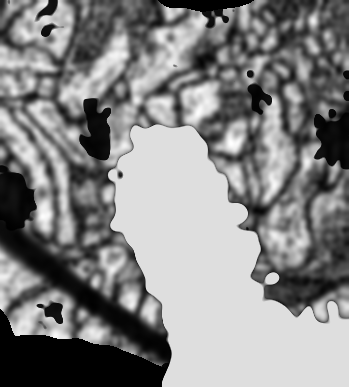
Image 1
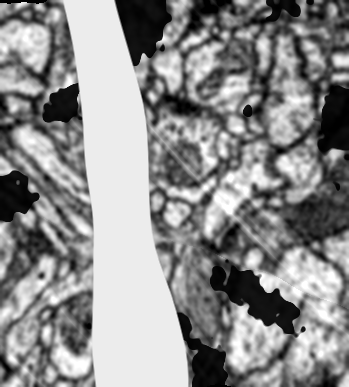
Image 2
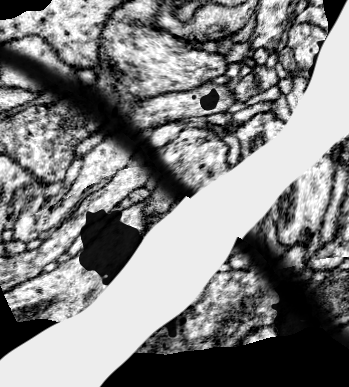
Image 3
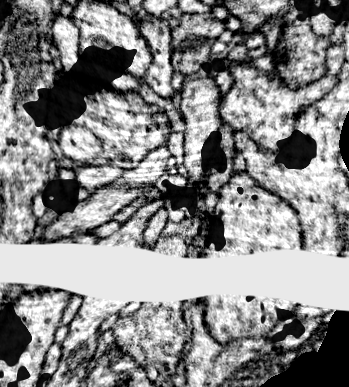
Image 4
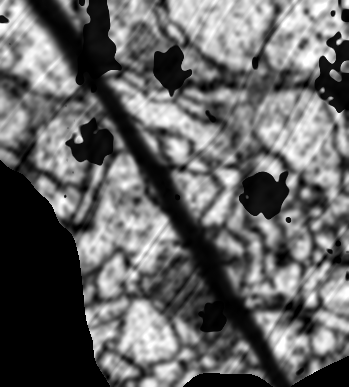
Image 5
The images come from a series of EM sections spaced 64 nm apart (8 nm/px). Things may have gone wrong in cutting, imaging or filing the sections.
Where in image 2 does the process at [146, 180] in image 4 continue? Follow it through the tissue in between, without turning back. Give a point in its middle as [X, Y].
[172, 214]

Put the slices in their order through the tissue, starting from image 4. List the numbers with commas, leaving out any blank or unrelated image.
4, 3, 5, 1, 2

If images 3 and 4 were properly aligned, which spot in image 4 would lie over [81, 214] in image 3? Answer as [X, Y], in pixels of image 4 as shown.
[79, 356]

